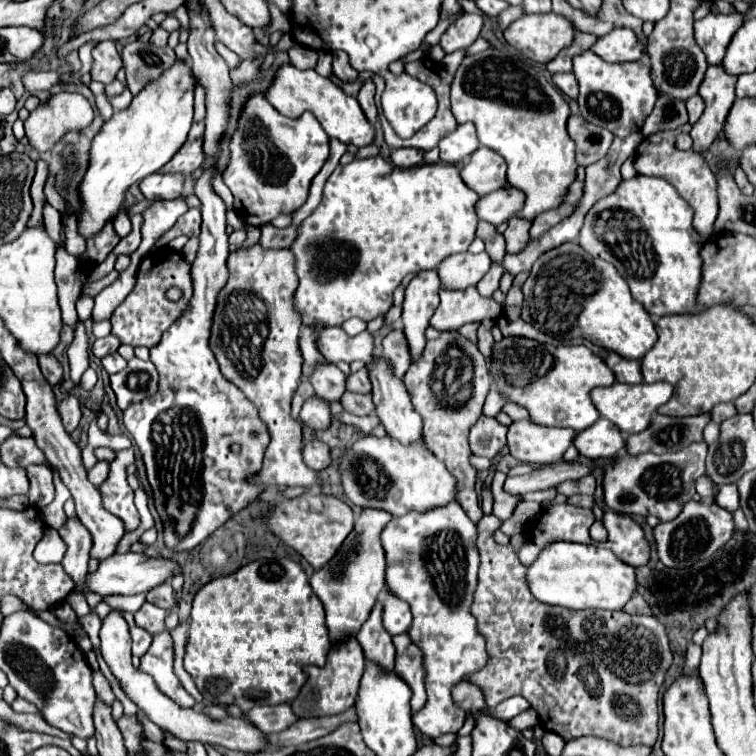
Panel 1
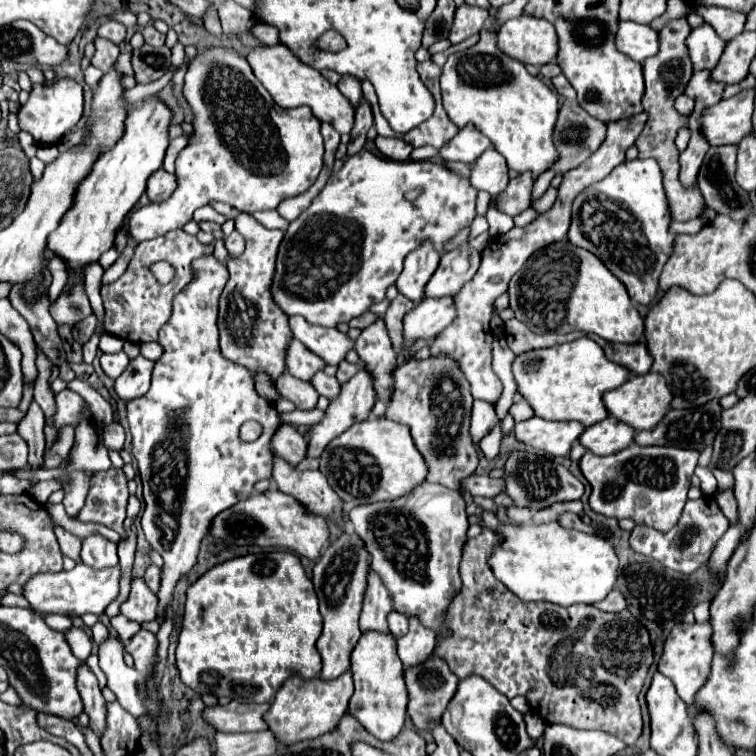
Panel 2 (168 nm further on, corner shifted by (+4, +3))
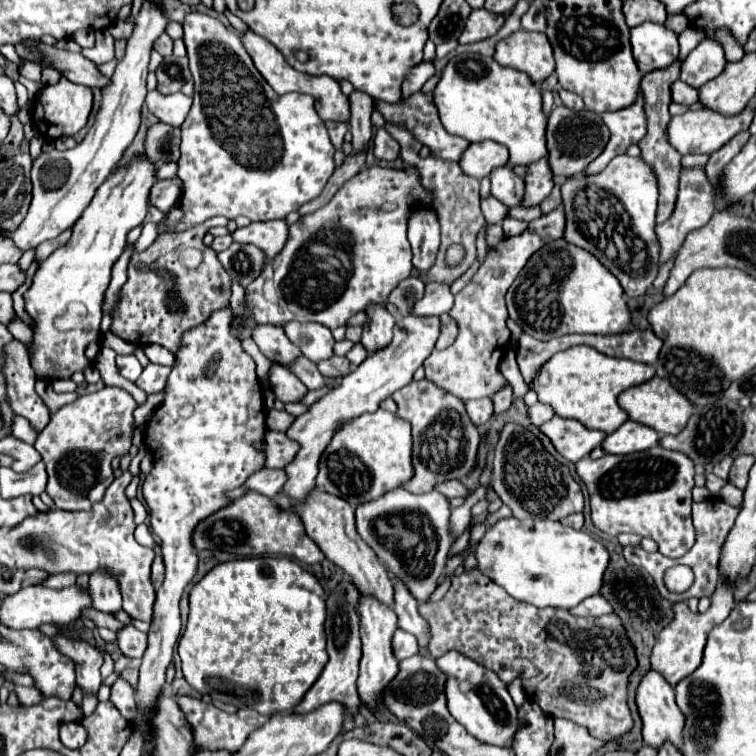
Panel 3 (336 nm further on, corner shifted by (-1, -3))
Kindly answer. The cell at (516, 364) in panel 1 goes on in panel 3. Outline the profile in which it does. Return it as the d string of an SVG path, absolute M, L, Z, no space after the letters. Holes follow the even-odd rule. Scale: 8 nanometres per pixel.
M573 346L565 352L555 354L535 376L533 390L539 402L553 406L553 410L563 418L579 420L591 430L615 432L625 420L627 412L617 404L617 396L641 382L655 376L655 368L649 364L633 364L633 360L617 360L597 352L591 346Z

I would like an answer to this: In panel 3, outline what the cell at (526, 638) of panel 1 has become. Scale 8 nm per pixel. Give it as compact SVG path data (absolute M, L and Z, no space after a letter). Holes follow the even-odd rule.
M477 568L455 576L445 598L435 604L419 604L419 612L431 626L431 642L427 650L433 658L439 658L449 650L457 650L477 664L493 670L505 684L511 684L511 680L521 674L527 696L533 698L545 714L573 720L585 726L593 738L613 740L633 728L633 718L627 706L627 678L635 670L637 658L629 638L625 636L625 628L615 614L577 618L561 608L535 608L533 604L513 600L501 586L487 580L487 576L483 576Z

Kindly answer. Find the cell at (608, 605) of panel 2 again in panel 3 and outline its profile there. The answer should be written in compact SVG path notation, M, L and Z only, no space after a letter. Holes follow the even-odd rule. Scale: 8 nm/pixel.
M589 596L585 598L581 604L577 604L577 608L569 610L573 616L603 616L613 612L613 608L609 606L609 602L601 596Z

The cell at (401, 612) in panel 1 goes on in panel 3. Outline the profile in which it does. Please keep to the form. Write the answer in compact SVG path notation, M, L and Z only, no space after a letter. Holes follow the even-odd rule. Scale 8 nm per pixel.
M401 628L395 632L393 636L393 654L397 656L397 660L405 660L409 656L415 656L419 652L417 648L417 638L409 632L403 632Z

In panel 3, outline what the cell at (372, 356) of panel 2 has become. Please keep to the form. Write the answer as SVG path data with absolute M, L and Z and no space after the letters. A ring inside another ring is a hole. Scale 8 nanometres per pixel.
M369 304L369 308L365 308L365 314L367 314L367 320L363 324L361 344L369 352L385 348L393 338L395 318L387 312L385 304Z

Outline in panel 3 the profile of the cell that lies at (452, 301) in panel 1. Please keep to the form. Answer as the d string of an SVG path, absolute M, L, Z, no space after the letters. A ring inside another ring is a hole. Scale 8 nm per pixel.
M437 316L399 318L395 324L393 340L387 344L387 348L381 348L381 350L369 354L361 366L357 366L349 376L341 378L341 386L327 392L323 398L319 398L315 404L311 404L305 414L299 414L295 418L295 422L287 428L285 434L299 444L299 452L285 466L287 482L283 484L281 492L277 494L277 506L281 510L285 510L285 512L293 510L295 502L303 502L309 496L309 492L313 492L317 488L315 478L317 478L319 456L325 450L325 446L329 444L337 426L343 420L361 416L365 412L375 412L387 396L391 396L395 390L409 384L413 380L413 372L419 366L423 366L425 358L435 348L437 336L439 336L439 318Z

